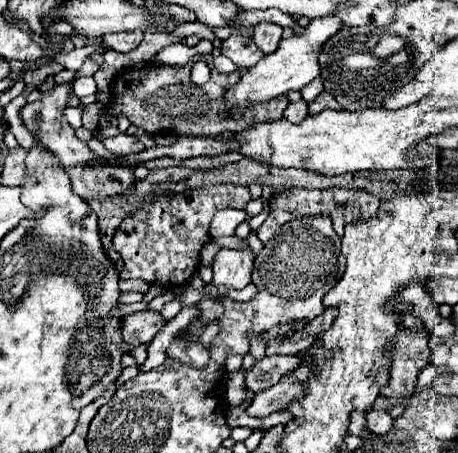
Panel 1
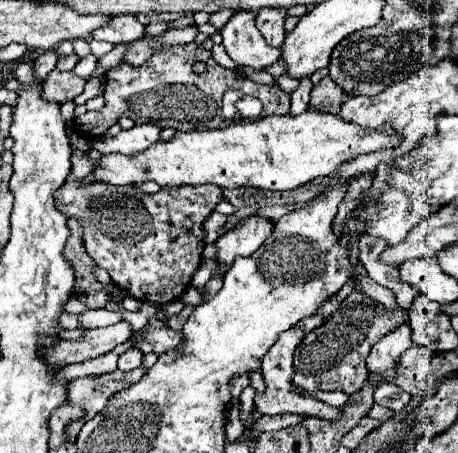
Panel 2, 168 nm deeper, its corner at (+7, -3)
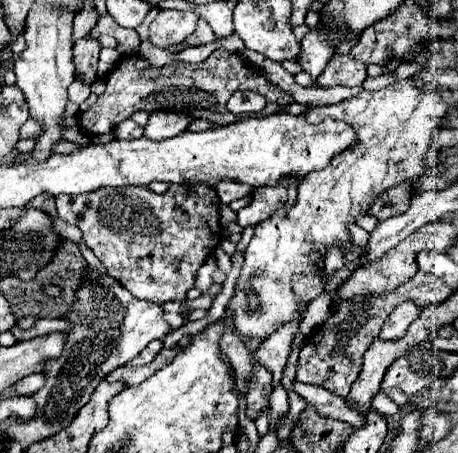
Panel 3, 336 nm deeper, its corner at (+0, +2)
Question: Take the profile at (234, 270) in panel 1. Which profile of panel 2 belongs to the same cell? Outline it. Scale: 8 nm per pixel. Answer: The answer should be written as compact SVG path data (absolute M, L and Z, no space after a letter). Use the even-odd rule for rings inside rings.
M252 215L242 219L232 231L222 235L218 245L218 261L232 263L236 257L248 257L252 255L272 233L274 223L268 223L266 217Z

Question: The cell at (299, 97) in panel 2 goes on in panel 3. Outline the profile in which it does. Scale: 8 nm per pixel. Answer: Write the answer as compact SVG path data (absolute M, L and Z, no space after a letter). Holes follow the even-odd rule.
M311 28L309 34L301 42L299 64L303 66L303 70L313 80L317 80L319 74L323 72L323 68L327 66L327 62L331 60L331 56L333 56L331 48L327 48L327 44L323 44L323 40L319 40L319 36L315 36L315 28Z

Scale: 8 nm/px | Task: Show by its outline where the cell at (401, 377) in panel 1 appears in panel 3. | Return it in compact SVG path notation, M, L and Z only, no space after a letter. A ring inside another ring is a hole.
M403 302L399 308L395 308L395 312L391 312L387 324L383 324L379 340L399 340L405 336L409 324L419 316L419 308L411 302Z

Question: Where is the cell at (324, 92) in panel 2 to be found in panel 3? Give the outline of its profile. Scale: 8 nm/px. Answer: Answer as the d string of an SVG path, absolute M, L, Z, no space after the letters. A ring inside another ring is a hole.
M333 56L325 66L325 72L319 76L317 84L321 88L333 86L361 86L367 78L363 62L355 60L353 56Z

